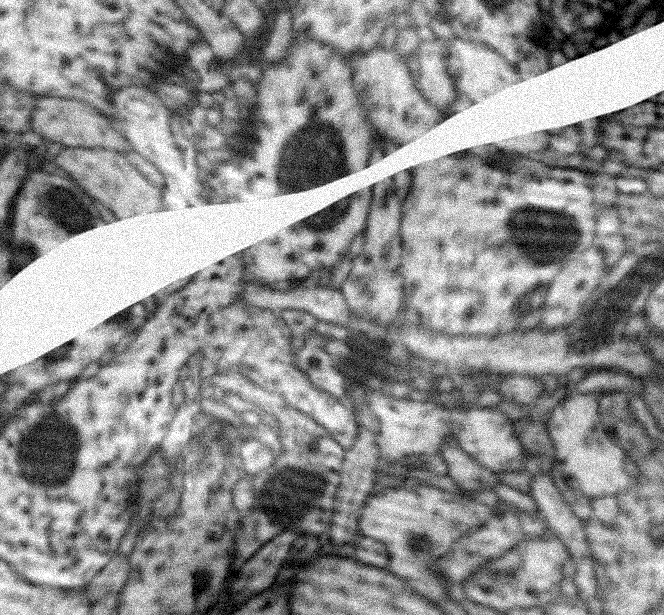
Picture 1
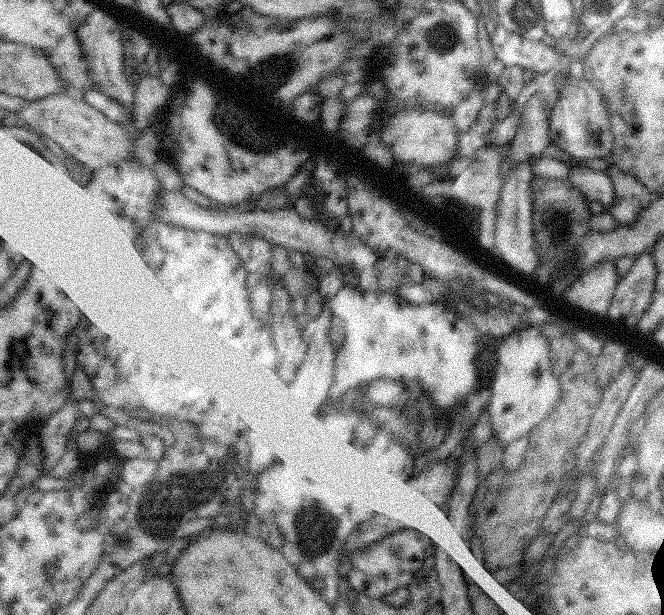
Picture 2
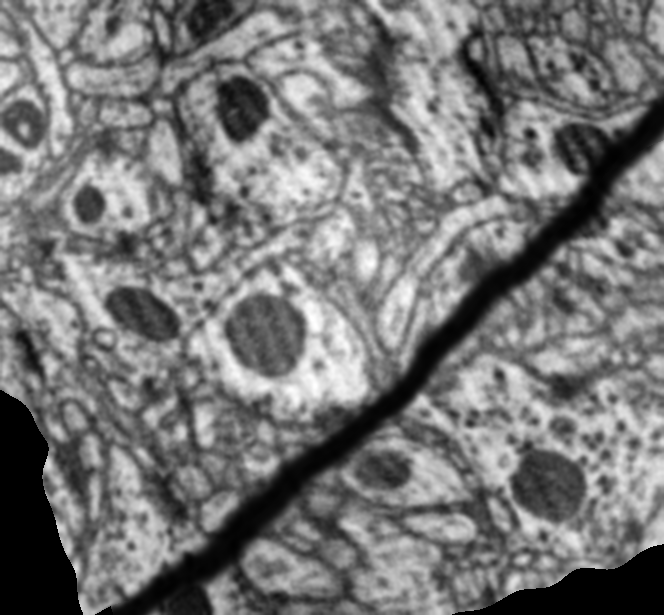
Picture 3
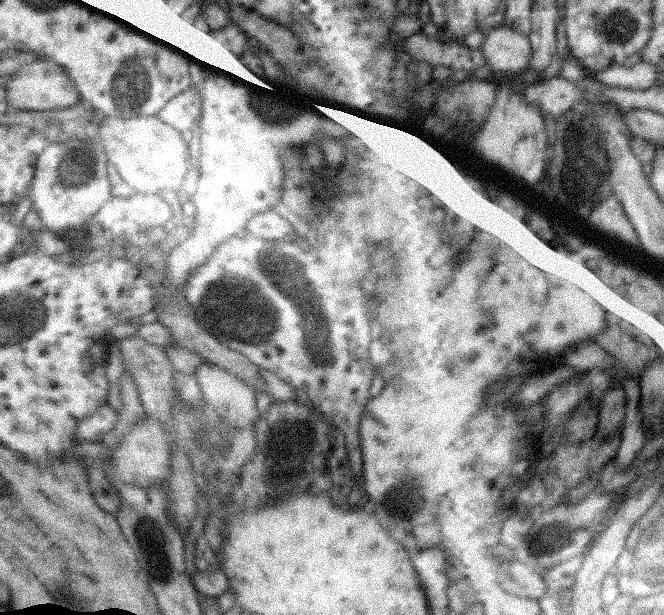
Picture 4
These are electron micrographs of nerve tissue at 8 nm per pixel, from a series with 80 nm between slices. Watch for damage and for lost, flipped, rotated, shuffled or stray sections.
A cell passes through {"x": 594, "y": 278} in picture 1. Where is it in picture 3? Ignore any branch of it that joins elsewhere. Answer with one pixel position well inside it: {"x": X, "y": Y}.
{"x": 301, "y": 51}

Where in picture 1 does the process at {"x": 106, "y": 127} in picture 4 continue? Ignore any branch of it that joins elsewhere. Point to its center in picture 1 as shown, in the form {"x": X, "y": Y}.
{"x": 108, "y": 176}

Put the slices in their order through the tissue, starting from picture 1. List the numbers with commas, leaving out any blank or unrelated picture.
1, 2, 3, 4

